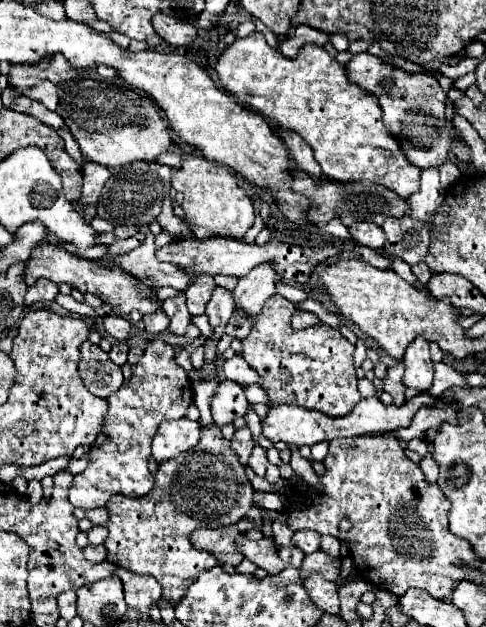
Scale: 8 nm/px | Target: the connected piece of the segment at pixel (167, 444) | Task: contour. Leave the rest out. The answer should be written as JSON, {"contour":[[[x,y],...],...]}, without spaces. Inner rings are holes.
{"contour":[[[188,418],[166,420],[158,428],[152,440],[152,456],[156,462],[164,462],[168,458],[176,458],[178,454],[194,448],[200,440],[200,422],[192,422]]]}

